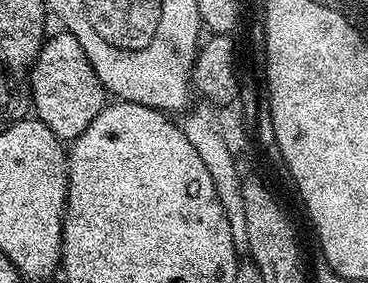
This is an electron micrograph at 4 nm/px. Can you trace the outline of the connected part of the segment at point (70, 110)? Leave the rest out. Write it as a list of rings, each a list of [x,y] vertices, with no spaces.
[[[58,30],[58,33],[47,35],[42,41],[42,48],[38,51],[38,57],[34,59],[34,67],[30,69],[30,99],[32,101],[32,112],[37,119],[52,130],[59,140],[73,142],[88,126],[92,126],[92,118],[100,114],[108,100],[108,93],[102,87],[100,78],[96,78],[96,70],[92,70],[92,62],[88,62],[88,54],[80,47],[80,42],[72,38],[72,34],[65,30]]]

